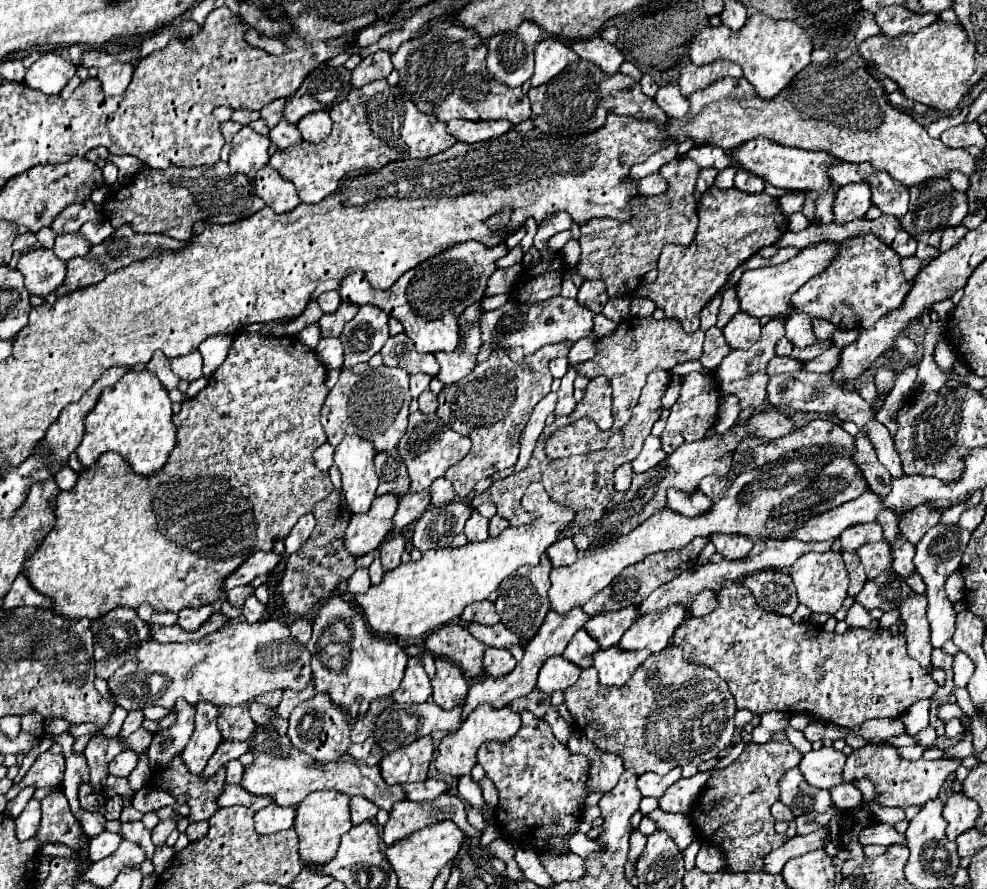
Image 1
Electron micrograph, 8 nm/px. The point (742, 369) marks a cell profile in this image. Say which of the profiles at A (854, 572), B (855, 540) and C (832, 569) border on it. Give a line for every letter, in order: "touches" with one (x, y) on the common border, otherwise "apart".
A: apart
B: apart
C: apart

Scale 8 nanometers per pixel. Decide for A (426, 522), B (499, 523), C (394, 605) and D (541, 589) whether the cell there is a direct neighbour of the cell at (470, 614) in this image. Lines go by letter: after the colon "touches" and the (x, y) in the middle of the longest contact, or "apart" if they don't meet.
A: apart
B: apart
C: touches (469, 604)
D: touches (497, 612)

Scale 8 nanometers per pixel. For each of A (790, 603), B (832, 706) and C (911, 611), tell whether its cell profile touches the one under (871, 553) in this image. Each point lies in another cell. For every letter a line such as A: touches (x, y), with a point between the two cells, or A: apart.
A: apart
B: apart
C: apart

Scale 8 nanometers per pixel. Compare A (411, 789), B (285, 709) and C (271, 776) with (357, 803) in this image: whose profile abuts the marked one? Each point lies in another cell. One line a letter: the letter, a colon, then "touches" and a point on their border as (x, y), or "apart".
A: apart
B: apart
C: touches (366, 798)

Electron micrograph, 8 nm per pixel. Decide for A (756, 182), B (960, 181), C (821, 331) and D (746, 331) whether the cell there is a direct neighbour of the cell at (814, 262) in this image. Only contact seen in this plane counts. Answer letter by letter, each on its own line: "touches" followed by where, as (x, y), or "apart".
A: apart
B: apart
C: apart
D: touches (749, 314)

